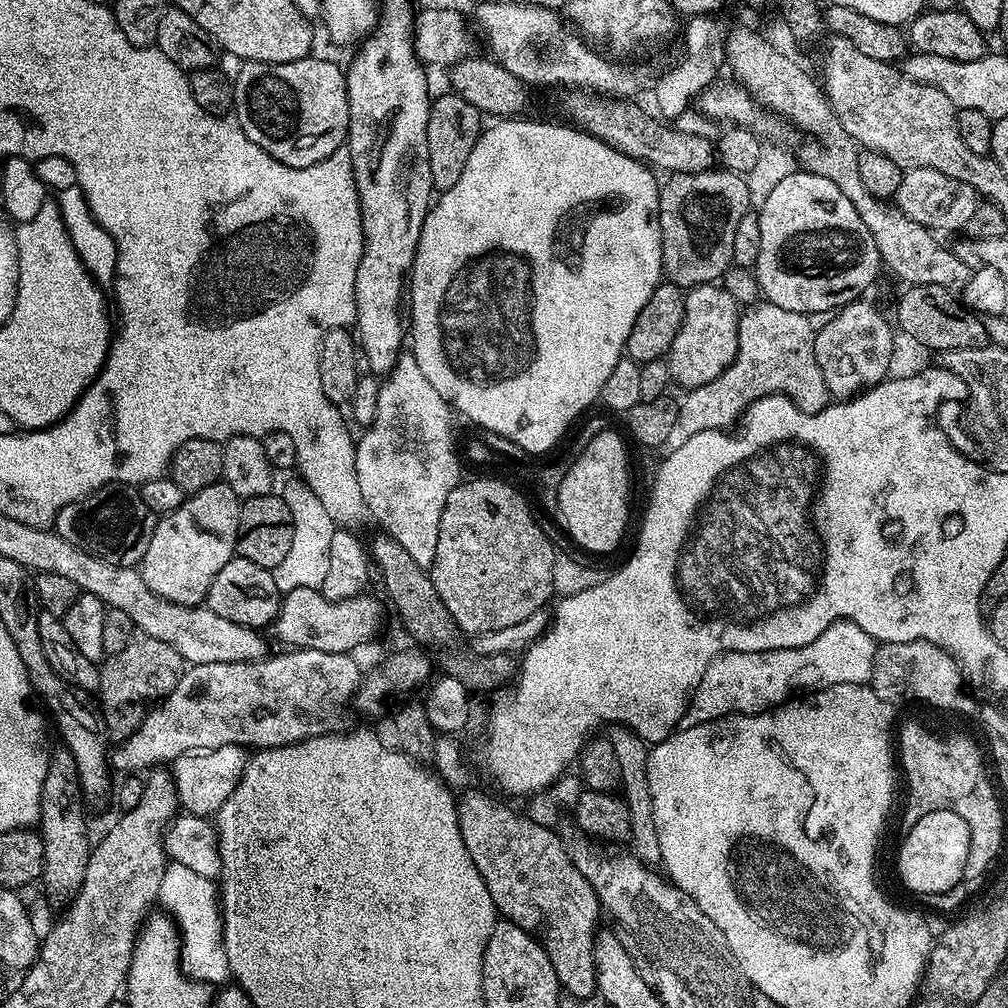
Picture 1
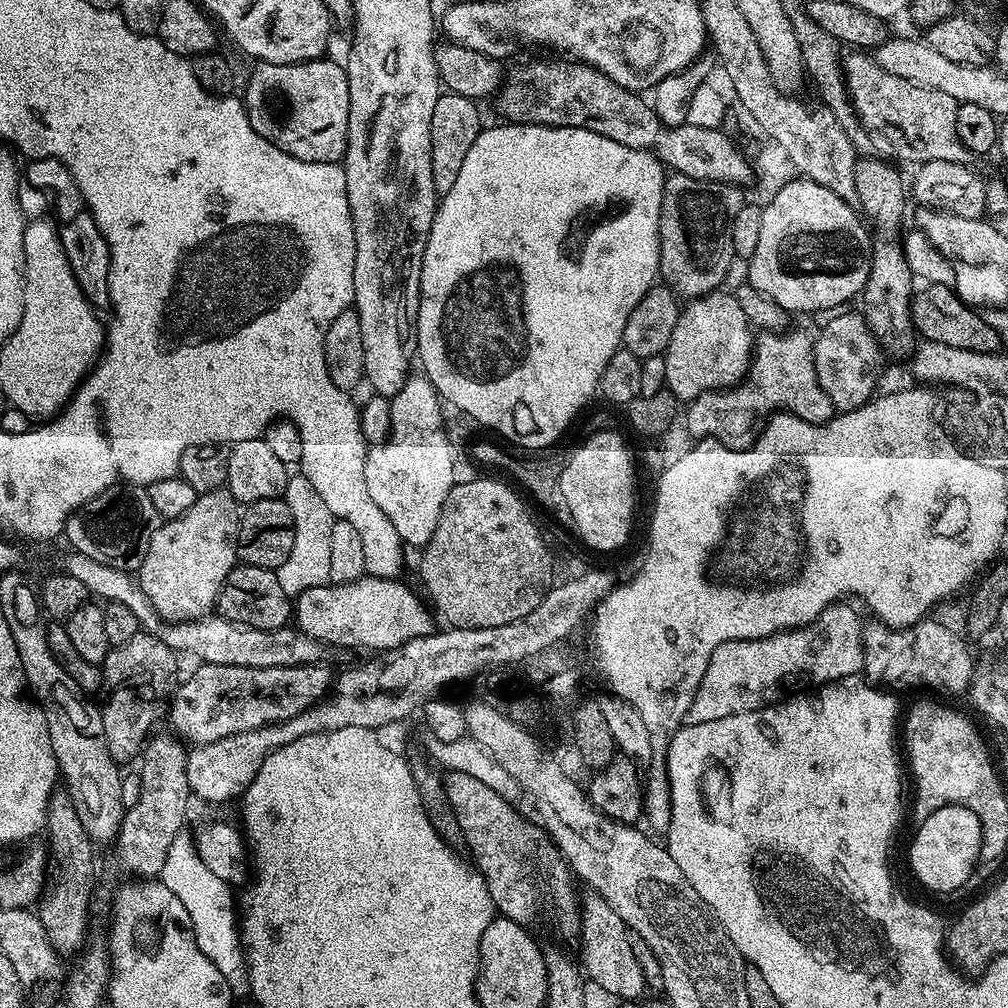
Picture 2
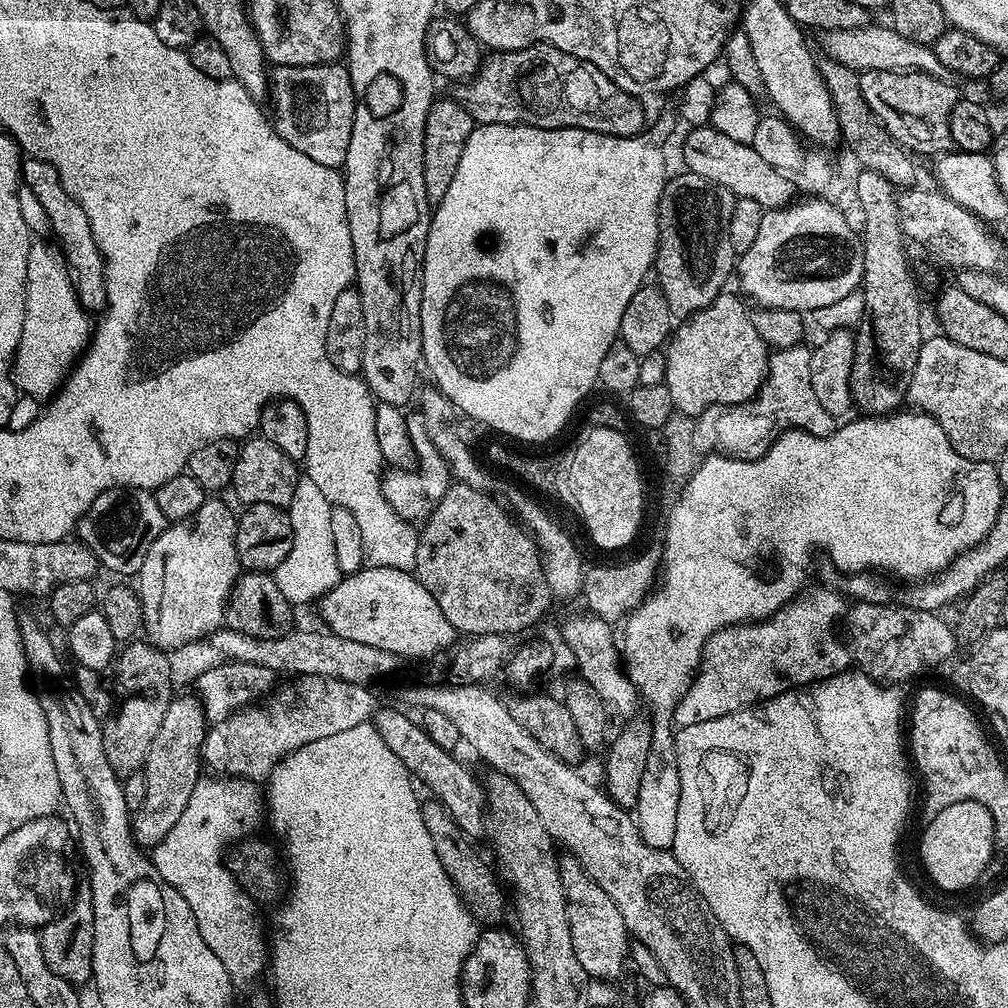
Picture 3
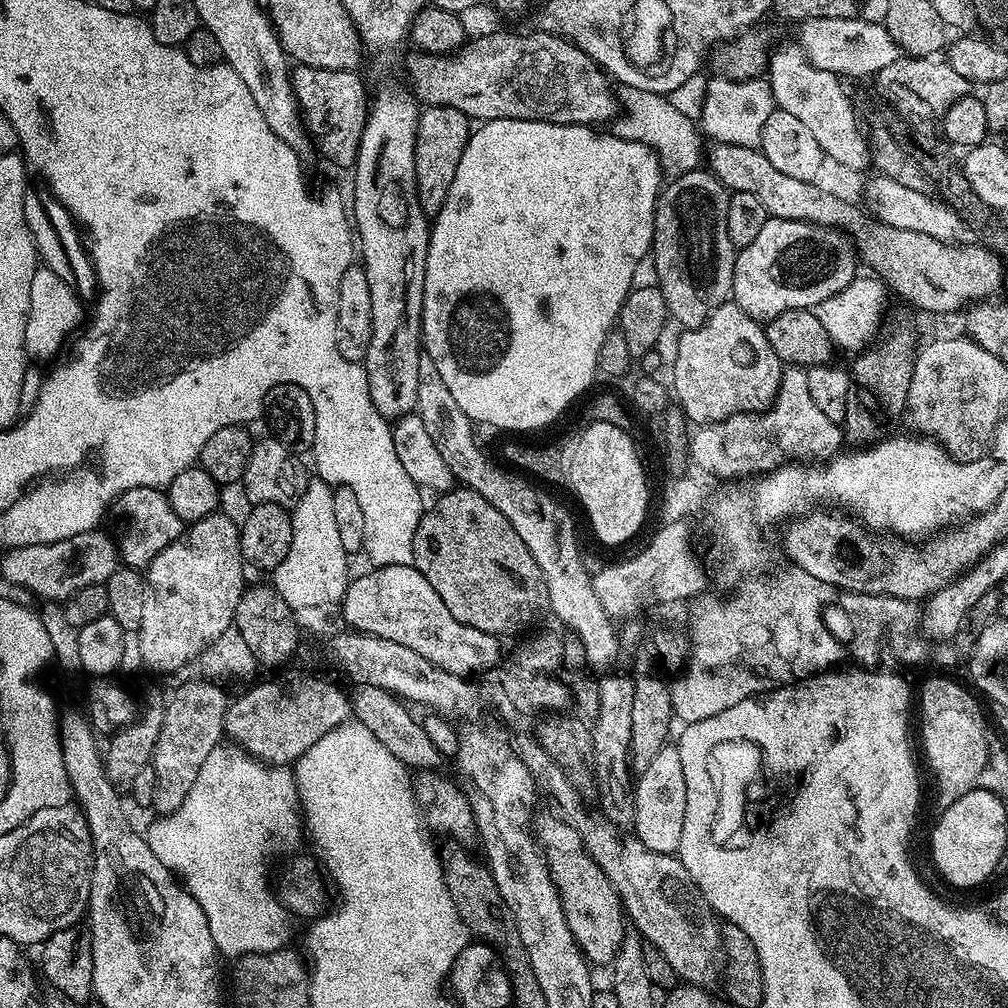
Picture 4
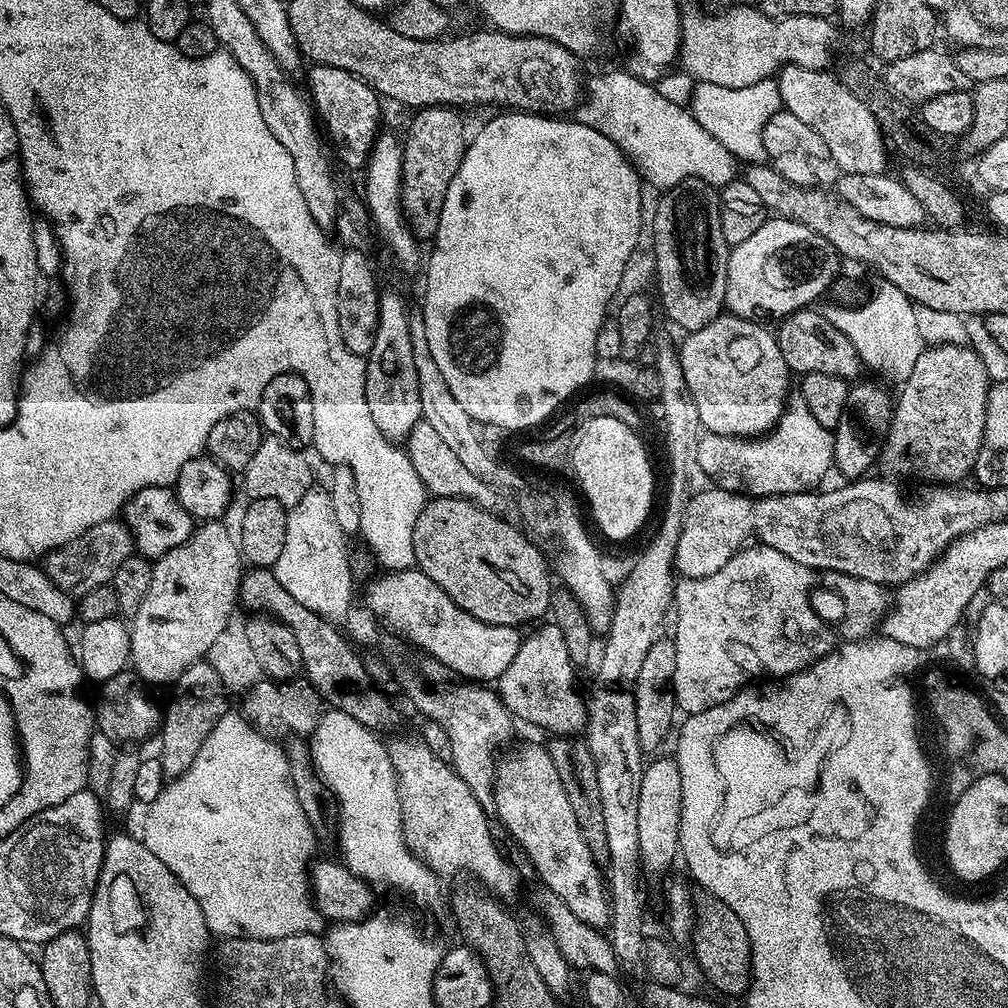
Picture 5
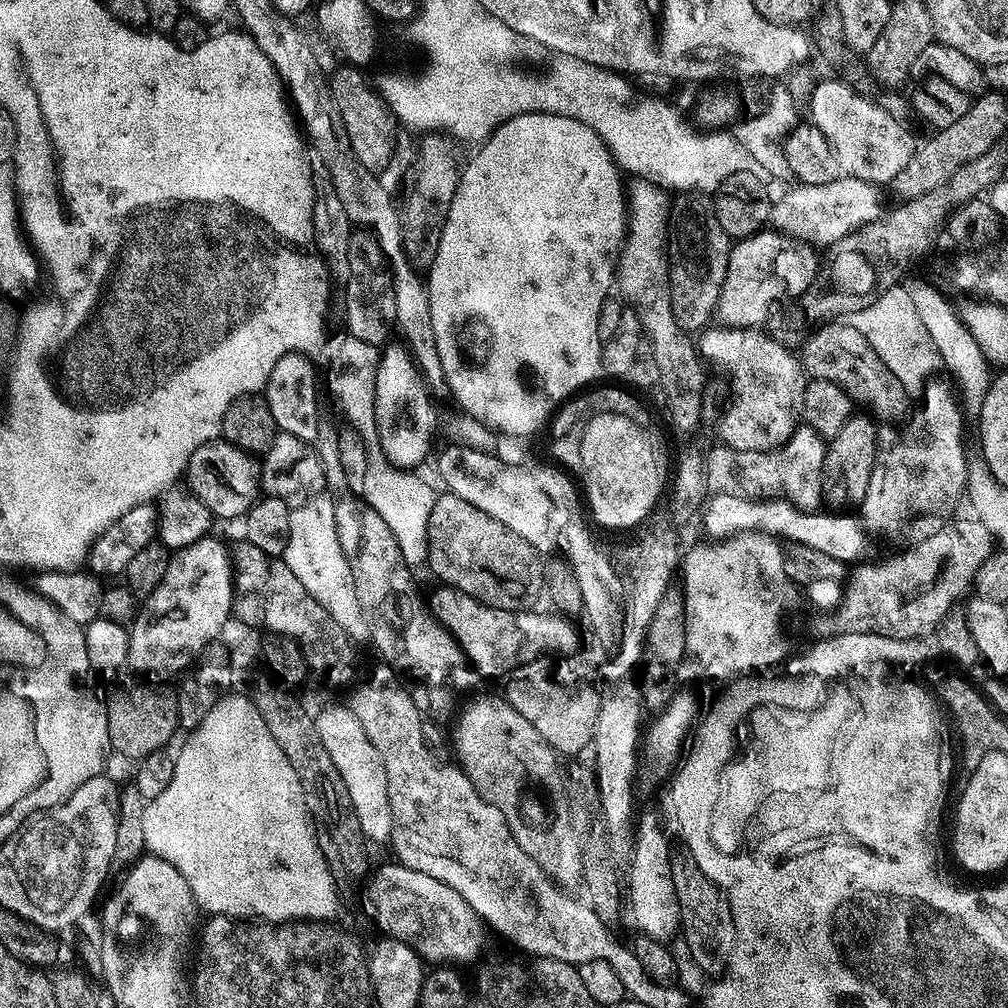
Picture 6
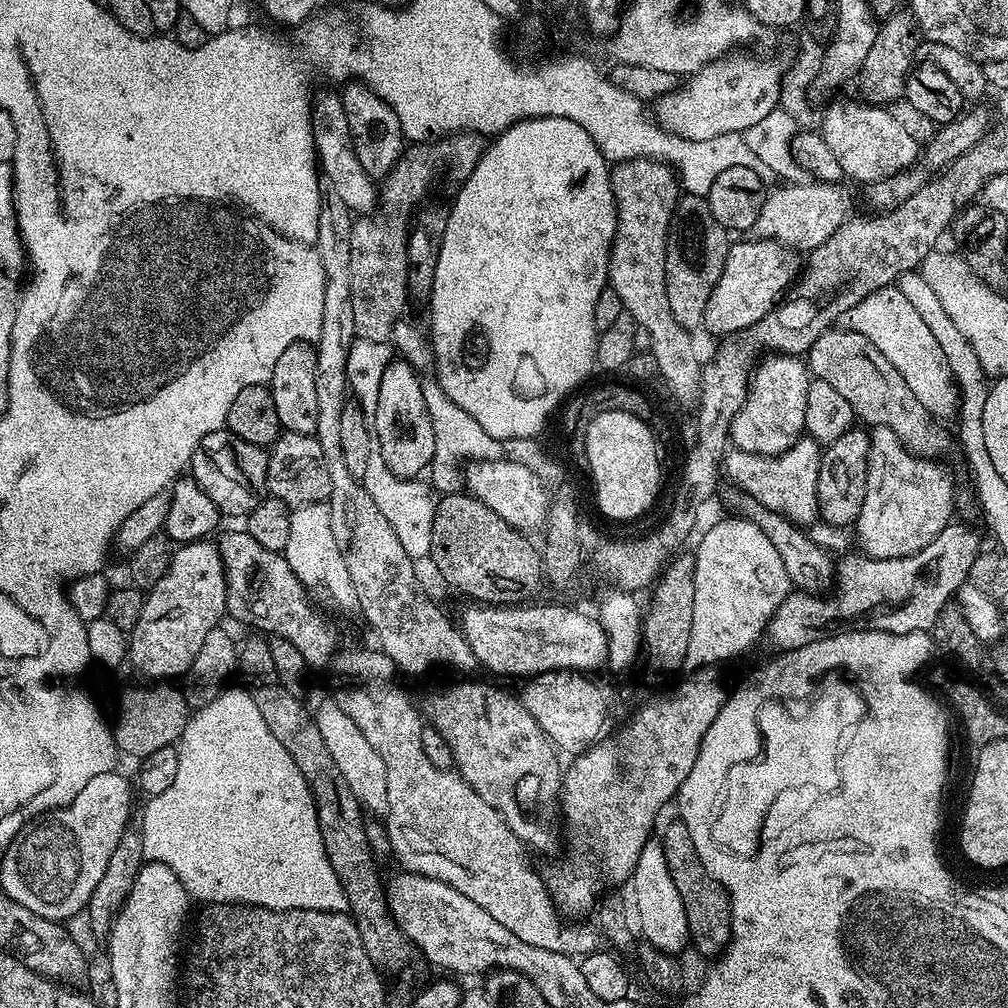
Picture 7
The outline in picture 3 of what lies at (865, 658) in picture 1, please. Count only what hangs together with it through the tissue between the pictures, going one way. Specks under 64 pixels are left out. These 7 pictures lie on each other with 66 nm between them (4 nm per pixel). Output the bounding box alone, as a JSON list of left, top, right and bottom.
[674,586,849,729]

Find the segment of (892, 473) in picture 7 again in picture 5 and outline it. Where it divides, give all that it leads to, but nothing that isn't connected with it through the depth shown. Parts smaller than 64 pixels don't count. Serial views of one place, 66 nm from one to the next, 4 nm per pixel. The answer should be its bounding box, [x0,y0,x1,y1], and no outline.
[883,345,990,486]

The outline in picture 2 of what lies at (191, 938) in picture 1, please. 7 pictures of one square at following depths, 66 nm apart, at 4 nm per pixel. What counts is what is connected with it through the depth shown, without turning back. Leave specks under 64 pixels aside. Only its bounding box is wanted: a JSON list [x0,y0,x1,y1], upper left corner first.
[158,834,246,990]

